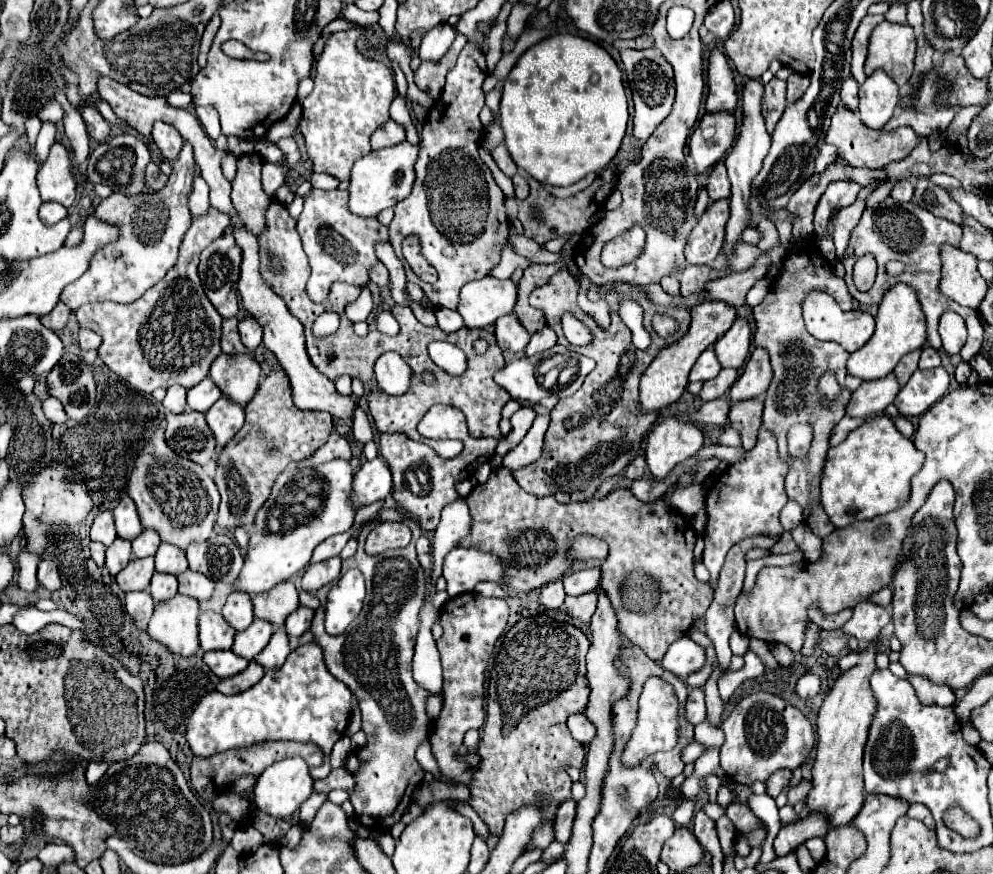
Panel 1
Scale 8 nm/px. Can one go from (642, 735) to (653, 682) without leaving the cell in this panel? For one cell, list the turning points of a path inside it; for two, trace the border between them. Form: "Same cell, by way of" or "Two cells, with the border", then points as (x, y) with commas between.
Same cell, by way of (647, 709)

